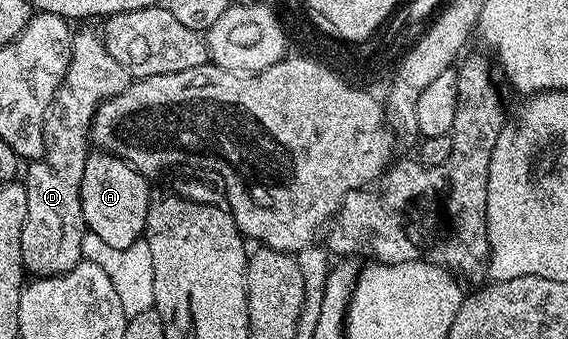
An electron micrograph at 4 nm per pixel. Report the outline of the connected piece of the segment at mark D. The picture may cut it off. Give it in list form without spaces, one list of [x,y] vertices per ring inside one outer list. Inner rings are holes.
[[[91,25],[83,27],[71,36],[71,60],[69,69],[45,113],[43,122],[43,154],[30,164],[25,176],[27,196],[29,197],[29,213],[25,213],[25,225],[21,229],[21,257],[23,266],[32,276],[63,275],[72,271],[83,259],[83,236],[88,234],[87,223],[83,219],[81,209],[81,177],[85,177],[85,161],[89,154],[91,122],[97,109],[117,93],[125,93],[125,89],[133,77],[105,49],[102,34]]]

